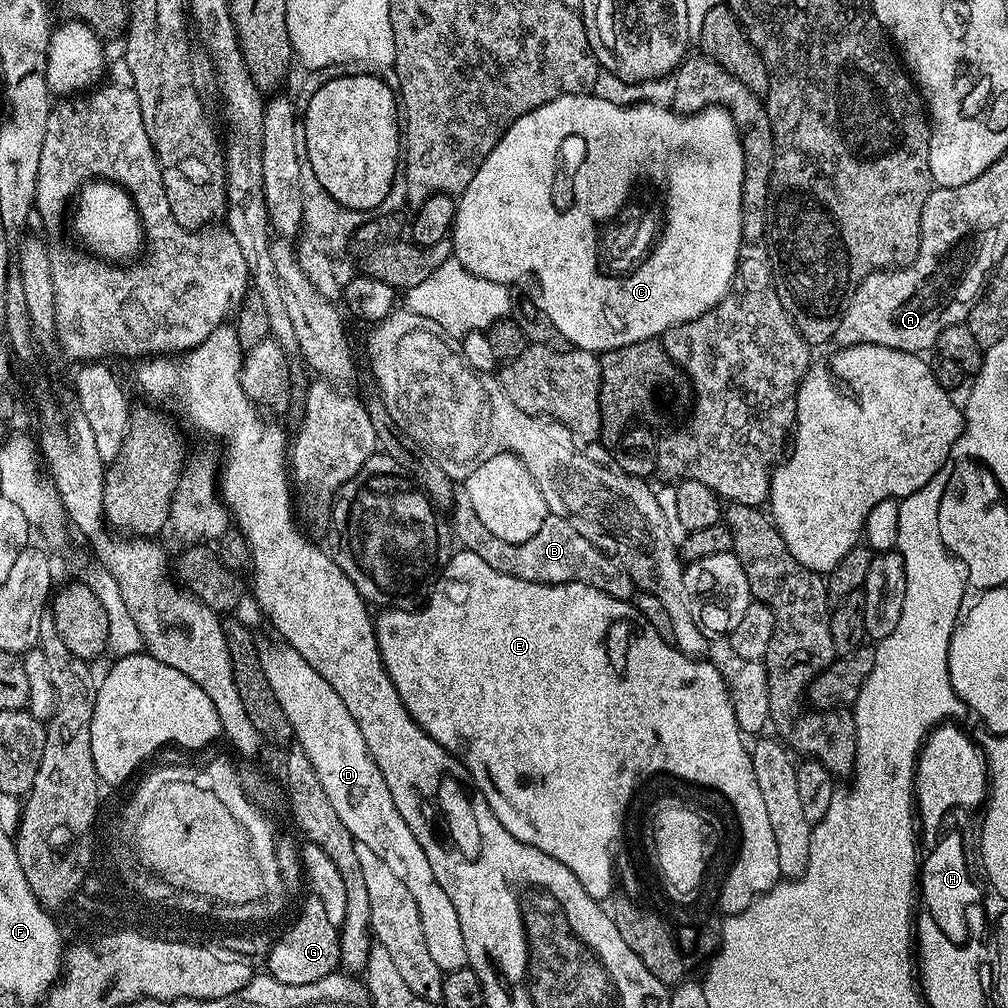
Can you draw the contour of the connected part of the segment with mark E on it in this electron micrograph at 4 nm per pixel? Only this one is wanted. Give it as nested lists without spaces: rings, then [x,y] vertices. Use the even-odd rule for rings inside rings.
[[[456,550],[449,556],[447,566],[437,576],[423,607],[419,610],[385,608],[379,614],[381,616],[377,615],[374,620],[376,641],[380,647],[382,662],[386,666],[386,674],[390,674],[390,682],[394,682],[398,698],[402,698],[402,706],[406,706],[414,722],[422,726],[422,730],[426,730],[428,736],[438,742],[438,746],[442,746],[450,755],[457,756],[464,763],[472,783],[486,798],[494,818],[498,818],[498,822],[502,822],[502,826],[506,826],[506,830],[510,830],[510,834],[514,834],[518,842],[534,846],[542,850],[542,854],[550,854],[550,858],[558,858],[558,862],[562,862],[562,866],[572,871],[574,878],[578,878],[586,894],[593,900],[603,901],[603,896],[611,894],[612,884],[614,888],[617,816],[620,815],[620,804],[624,804],[624,795],[628,794],[628,788],[632,788],[632,776],[636,776],[640,768],[668,768],[668,772],[680,772],[680,776],[692,776],[692,780],[708,780],[708,784],[716,784],[716,788],[724,788],[724,792],[728,792],[728,797],[735,801],[734,808],[739,816],[750,814],[754,818],[752,832],[756,850],[739,855],[736,872],[732,872],[732,880],[728,880],[728,889],[724,892],[723,909],[726,914],[741,912],[757,896],[764,895],[781,879],[778,842],[774,842],[770,814],[766,814],[762,794],[758,791],[758,782],[754,779],[752,754],[749,745],[744,745],[745,733],[741,732],[740,723],[734,714],[734,706],[728,693],[729,681],[714,665],[707,664],[707,659],[687,656],[685,652],[678,651],[675,644],[662,639],[658,630],[654,630],[654,626],[650,626],[629,601],[614,598],[582,582],[526,582],[522,578],[502,574],[502,570],[494,570],[494,566],[482,562],[478,554]]]

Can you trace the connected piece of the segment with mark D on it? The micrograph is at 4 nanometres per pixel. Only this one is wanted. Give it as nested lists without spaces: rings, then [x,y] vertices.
[[[283,642],[275,643],[269,648],[266,646],[260,648],[262,670],[266,670],[266,679],[270,681],[270,686],[286,713],[295,743],[306,754],[306,758],[314,762],[318,782],[322,782],[322,787],[330,797],[330,803],[334,805],[338,818],[342,818],[346,830],[350,830],[356,842],[370,846],[370,850],[374,850],[374,854],[378,854],[378,858],[382,858],[382,862],[386,862],[386,866],[394,870],[394,875],[404,883],[406,890],[410,890],[410,895],[418,905],[418,918],[422,918],[422,934],[426,938],[430,958],[434,958],[440,971],[453,972],[465,967],[468,962],[466,942],[462,942],[462,925],[458,922],[454,902],[450,902],[446,890],[438,886],[438,878],[434,878],[434,870],[430,870],[430,862],[422,846],[418,846],[418,838],[414,838],[414,834],[410,834],[410,826],[402,822],[402,814],[398,814],[398,806],[394,806],[394,798],[390,798],[390,790],[386,790],[386,782],[366,746],[366,738],[362,738],[362,730],[358,730],[358,722],[354,722],[354,717],[351,716],[350,710],[346,710],[342,698],[338,698],[334,686],[330,686],[330,682],[326,682],[326,678],[322,678],[322,674],[318,674],[318,670],[314,670],[314,666],[310,666],[310,662],[302,658],[302,654],[298,654],[298,650],[288,647]]]

